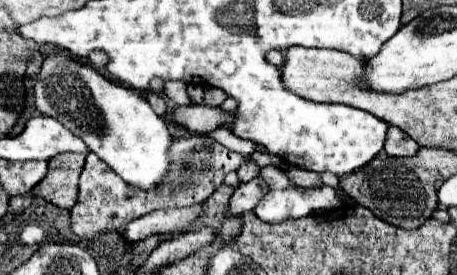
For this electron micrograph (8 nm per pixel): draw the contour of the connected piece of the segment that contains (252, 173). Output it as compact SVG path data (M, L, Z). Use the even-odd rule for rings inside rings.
M244 162L244 164L238 168L238 178L240 178L240 182L248 182L248 180L256 178L258 174L260 174L260 168L258 168L256 164L252 164L252 162Z

